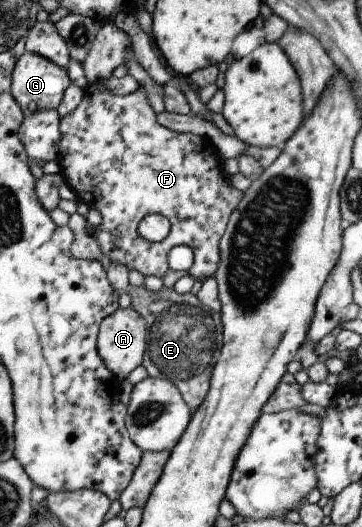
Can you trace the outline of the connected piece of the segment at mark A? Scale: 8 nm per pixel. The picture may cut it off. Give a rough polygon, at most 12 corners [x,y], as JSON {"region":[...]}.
{"region":[[132,307],[99,326],[97,349],[113,379],[143,361],[146,321]]}

